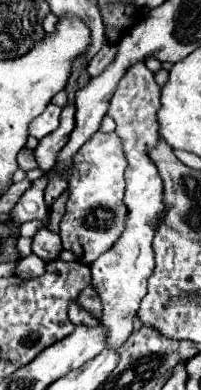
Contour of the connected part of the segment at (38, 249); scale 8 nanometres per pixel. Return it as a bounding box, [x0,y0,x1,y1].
[32,228,62,262]

